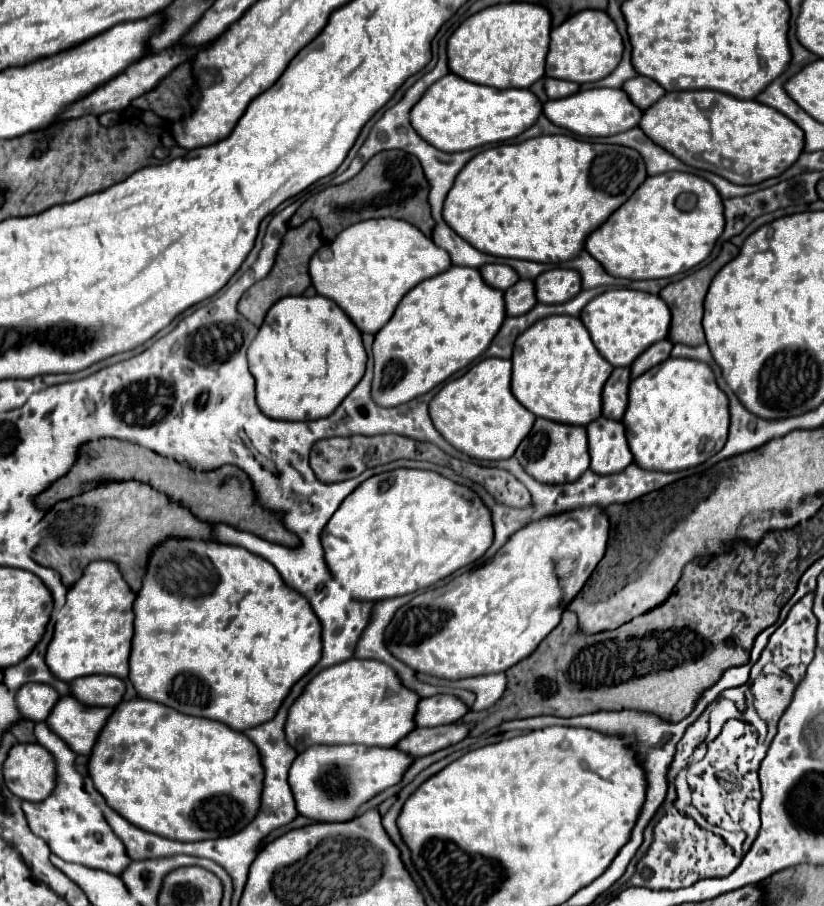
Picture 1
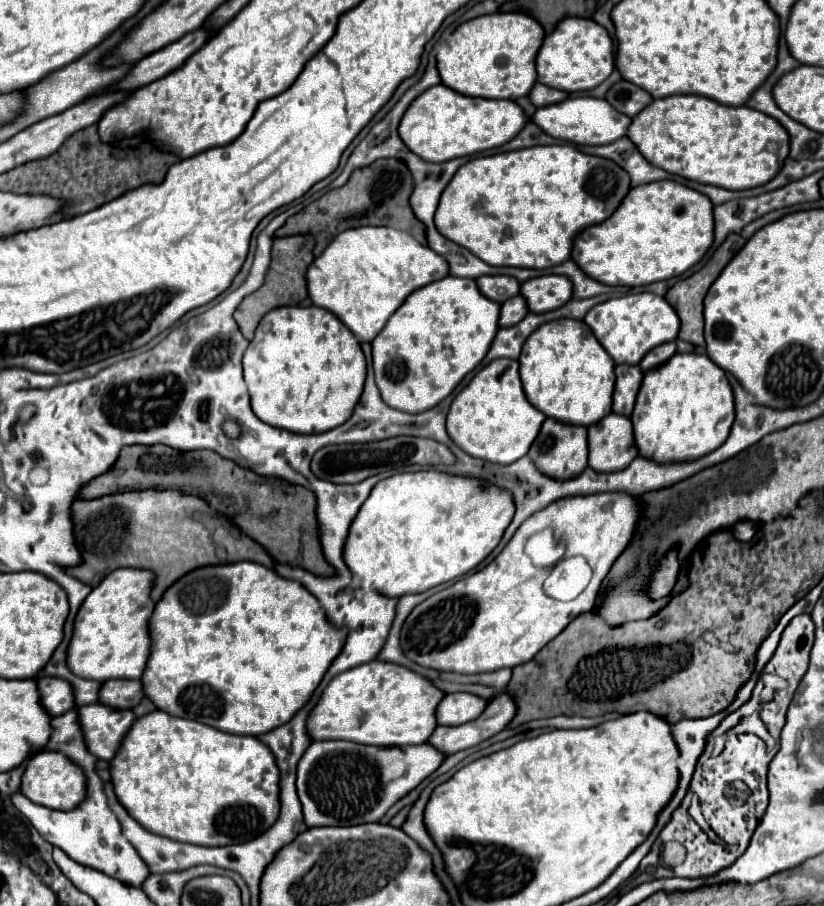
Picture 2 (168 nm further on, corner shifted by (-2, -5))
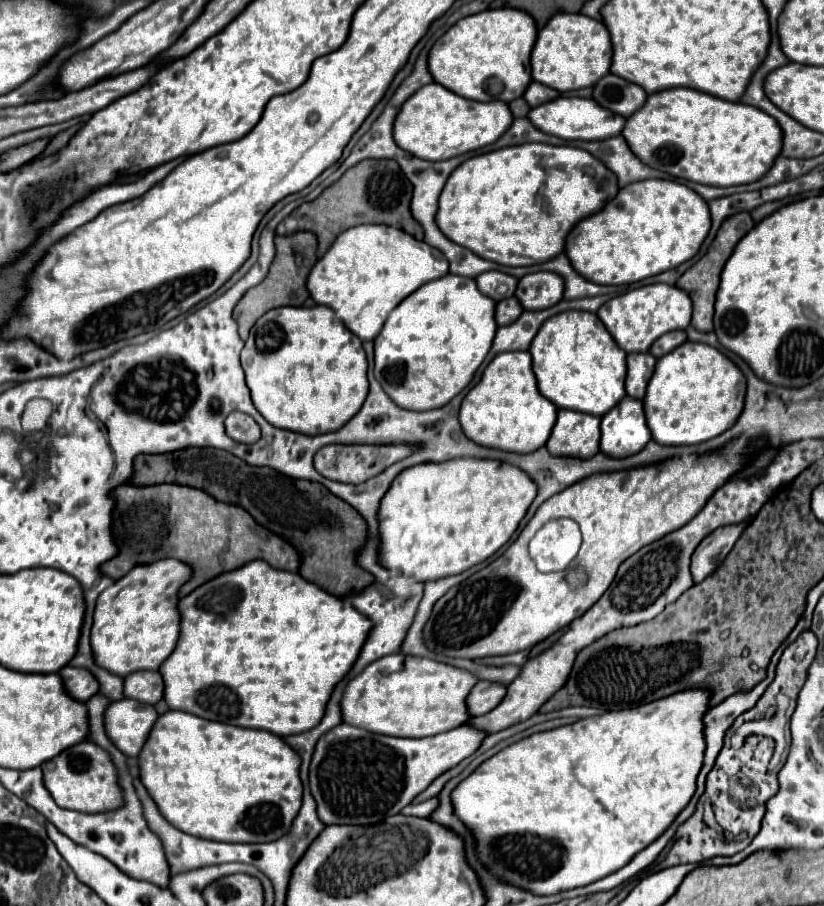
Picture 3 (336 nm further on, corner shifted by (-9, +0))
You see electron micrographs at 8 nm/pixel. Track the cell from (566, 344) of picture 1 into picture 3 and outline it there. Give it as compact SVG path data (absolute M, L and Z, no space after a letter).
M566 311L548 319L536 333L530 355L540 393L558 409L584 411L602 417L602 411L610 411L626 397L626 353L618 349L596 313Z

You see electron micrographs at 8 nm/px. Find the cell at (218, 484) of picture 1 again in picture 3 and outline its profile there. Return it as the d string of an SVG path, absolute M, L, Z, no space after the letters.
M186 447L162 455L138 455L134 459L134 473L128 483L138 487L156 483L188 485L230 505L248 503L248 513L256 519L256 523L286 539L298 551L298 573L336 597L350 591L360 591L364 585L374 581L368 571L356 565L356 553L366 539L364 519L356 509L332 495L320 483L290 479L270 467L248 467L248 463L228 451L212 447Z

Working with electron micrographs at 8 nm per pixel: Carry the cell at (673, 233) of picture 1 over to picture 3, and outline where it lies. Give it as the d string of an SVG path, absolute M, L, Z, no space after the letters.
M644 179L620 189L604 211L580 221L570 231L564 253L572 267L592 283L636 283L692 259L710 225L708 203L694 189L670 179Z

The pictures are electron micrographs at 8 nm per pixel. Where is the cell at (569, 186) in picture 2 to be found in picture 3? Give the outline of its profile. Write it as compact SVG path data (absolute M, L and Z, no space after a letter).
M524 143L470 157L456 167L442 189L436 223L448 239L474 251L482 259L508 267L540 265L564 253L566 237L572 227L578 221L602 211L606 203L616 197L618 189L616 175L584 149L568 145L556 147L544 143Z

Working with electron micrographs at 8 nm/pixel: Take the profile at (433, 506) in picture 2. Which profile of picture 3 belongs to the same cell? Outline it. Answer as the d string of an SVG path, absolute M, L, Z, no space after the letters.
M454 459L444 463L422 463L404 469L396 475L390 489L380 501L378 509L378 561L390 571L420 579L436 581L442 577L458 575L494 555L518 529L520 519L526 515L536 485L514 465L492 459Z

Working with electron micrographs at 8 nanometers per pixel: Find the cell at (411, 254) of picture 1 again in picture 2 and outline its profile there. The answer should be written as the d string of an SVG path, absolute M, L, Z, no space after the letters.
M385 226L351 228L335 236L307 270L307 290L315 306L333 312L359 342L371 342L389 316L417 288L449 274L443 256L421 246L407 232Z

